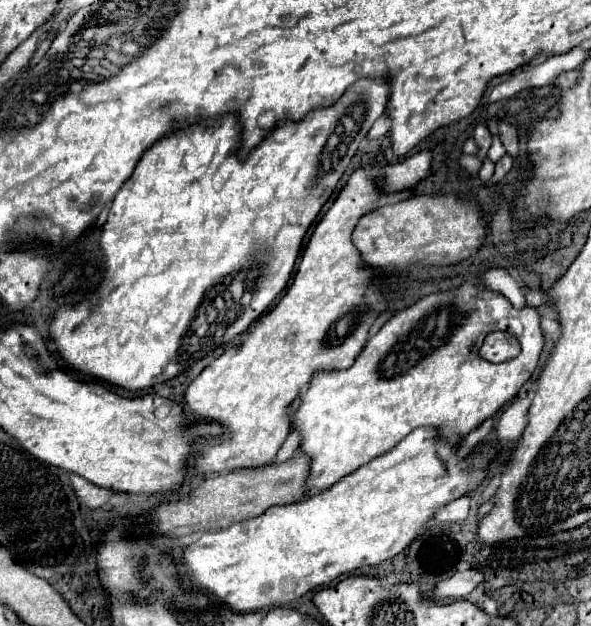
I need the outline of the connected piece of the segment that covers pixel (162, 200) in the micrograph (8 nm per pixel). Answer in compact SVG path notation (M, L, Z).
M360 79L344 93L344 97L338 103L312 111L300 123L284 121L282 125L278 125L244 161L236 159L236 151L240 147L240 143L238 143L240 129L232 115L194 123L194 127L186 125L178 133L164 137L162 141L152 145L152 149L142 155L134 173L130 175L130 179L122 185L122 189L114 197L112 207L108 211L108 219L102 227L102 235L100 235L100 253L104 259L102 283L94 291L90 291L84 299L80 299L78 303L62 305L52 315L50 331L48 331L50 341L56 345L58 357L66 363L66 367L76 373L108 381L110 385L122 387L126 391L140 391L140 389L146 389L146 387L152 387L152 385L178 377L190 365L194 365L196 361L200 361L208 353L212 353L216 347L232 341L226 335L226 329L248 329L286 287L308 227L320 213L326 199L332 195L332 191L338 185L346 167L350 165L350 161L358 149L358 143L366 137L372 123L384 113L386 101L388 101L388 85L382 79Z

